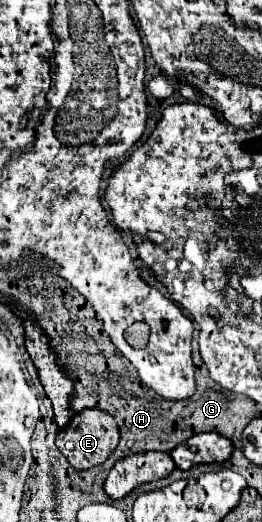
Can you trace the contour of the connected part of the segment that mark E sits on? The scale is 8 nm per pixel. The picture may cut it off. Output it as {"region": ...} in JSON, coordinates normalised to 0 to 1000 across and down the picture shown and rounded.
{"region":[[[344,782],[344,785],[298,789],[267,805],[267,816],[252,824],[221,828],[214,854],[244,870],[244,877],[267,885],[275,897],[336,900],[336,897],[359,897],[359,893],[389,889],[443,862],[450,843],[458,843],[458,820],[435,805],[435,797],[420,797],[420,793],[405,793],[374,782]]]}

